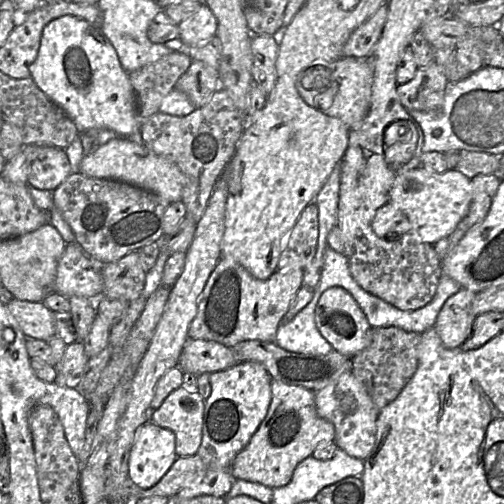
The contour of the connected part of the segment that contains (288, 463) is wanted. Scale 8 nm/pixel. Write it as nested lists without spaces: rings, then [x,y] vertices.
[[[272,380],[271,390],[272,400],[268,413],[247,446],[234,459],[231,473],[236,480],[256,482],[274,489],[287,485],[298,464],[311,456],[319,445],[334,441],[335,428],[331,422],[317,414],[314,391],[278,380]]]

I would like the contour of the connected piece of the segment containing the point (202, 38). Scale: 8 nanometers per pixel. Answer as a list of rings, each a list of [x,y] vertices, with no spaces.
[[[204,3],[188,18],[178,24],[179,39],[185,47],[203,44],[217,32],[217,19]]]

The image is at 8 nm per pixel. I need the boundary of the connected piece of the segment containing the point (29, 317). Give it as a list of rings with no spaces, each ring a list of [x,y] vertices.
[[[13,297],[6,308],[27,338],[48,341],[57,334],[55,313],[43,301],[32,302]]]

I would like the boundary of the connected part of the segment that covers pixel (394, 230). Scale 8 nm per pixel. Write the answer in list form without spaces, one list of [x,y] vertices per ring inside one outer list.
[[[393,203],[377,210],[371,226],[375,234],[385,240],[398,239],[412,230],[405,213]]]

